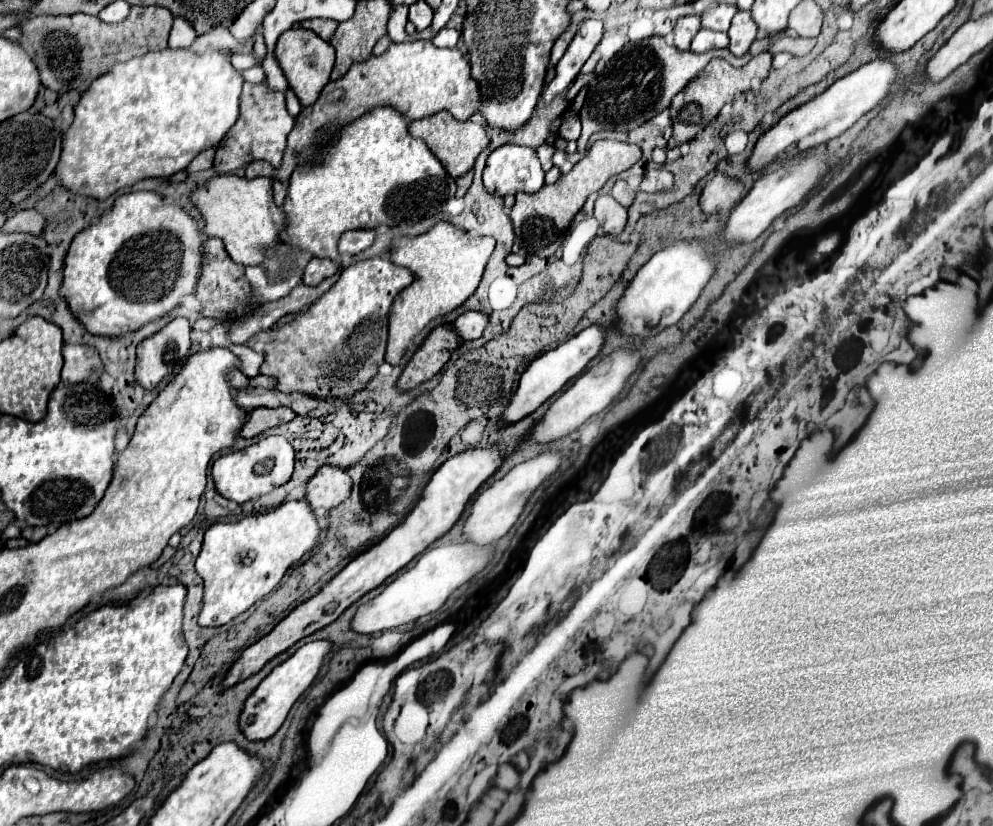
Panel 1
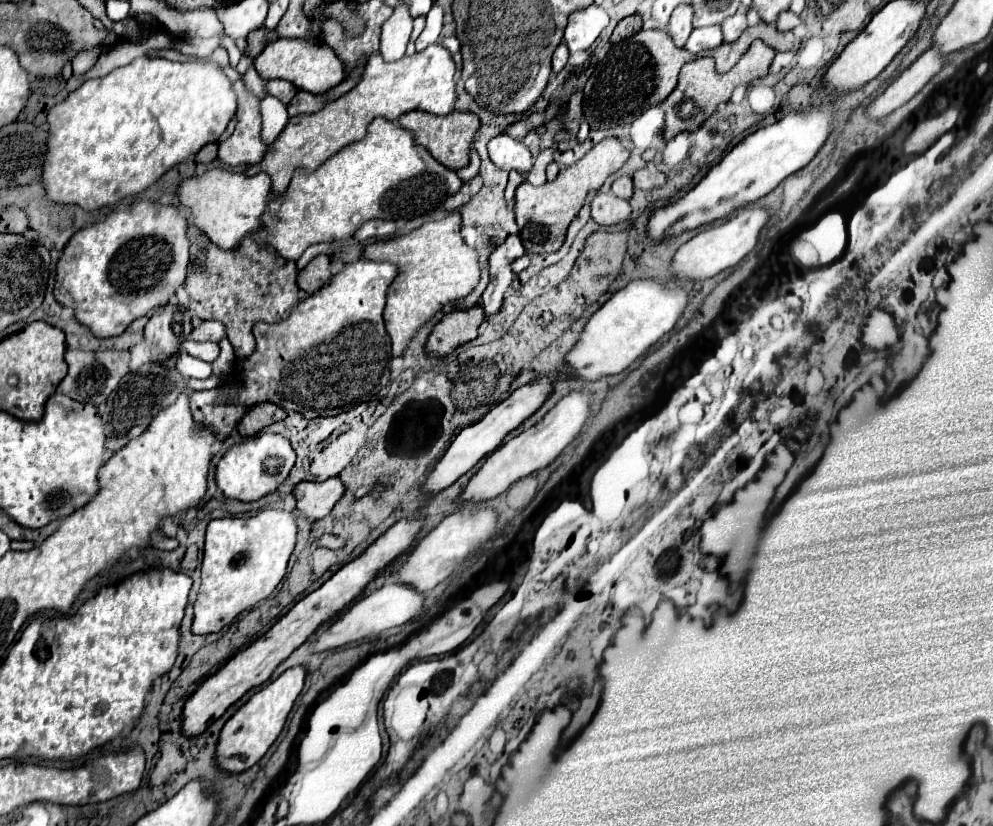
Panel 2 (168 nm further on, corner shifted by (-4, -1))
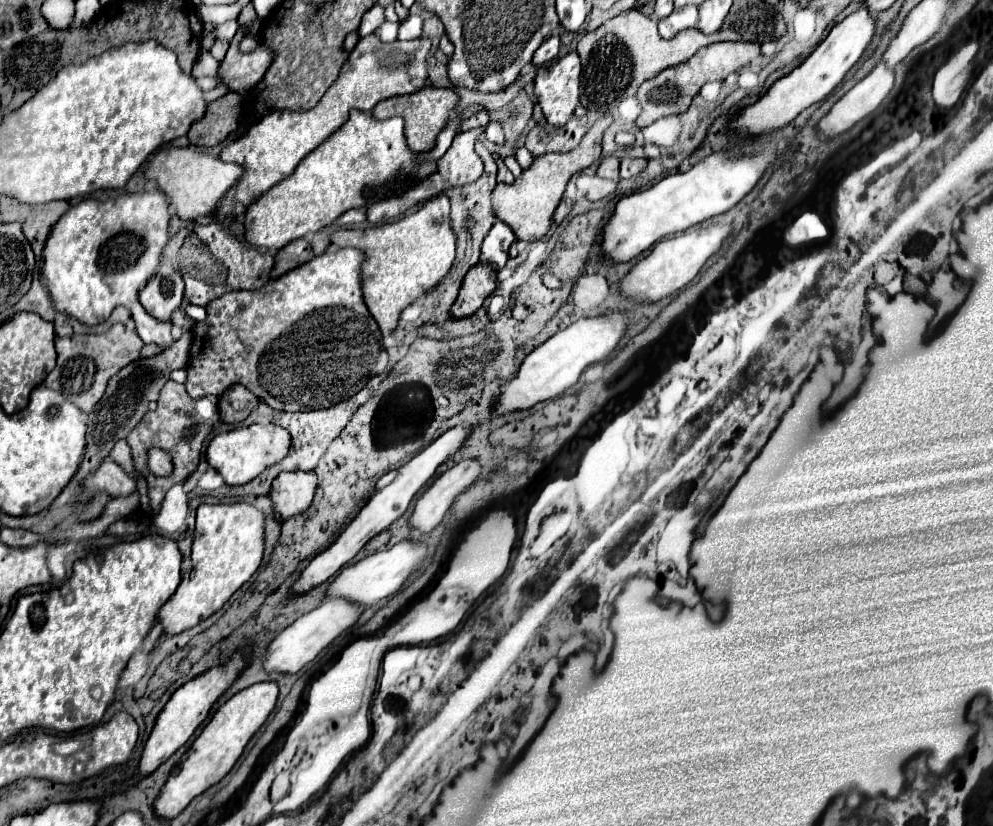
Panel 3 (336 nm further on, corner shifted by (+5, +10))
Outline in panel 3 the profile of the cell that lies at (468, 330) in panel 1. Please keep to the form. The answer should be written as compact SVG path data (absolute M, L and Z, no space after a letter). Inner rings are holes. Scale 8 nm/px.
M497 220L481 244L481 264L487 264L495 272L501 272L501 268L509 260L509 246L515 240L511 228L505 222Z

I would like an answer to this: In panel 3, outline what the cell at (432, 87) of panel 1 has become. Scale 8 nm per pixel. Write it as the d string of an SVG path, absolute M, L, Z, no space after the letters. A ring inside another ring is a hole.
M375 34L361 38L343 64L339 78L331 84L331 88L315 108L273 110L257 124L253 124L239 140L225 146L219 158L223 158L223 162L237 162L245 168L245 174L243 180L239 180L239 184L235 184L235 188L231 188L231 192L223 198L223 204L219 204L219 212L215 212L215 218L229 226L231 216L243 214L251 202L267 194L281 180L289 178L307 154L311 154L349 120L351 108L371 112L381 100L413 94L425 88L425 82L429 78L429 50L431 42L427 38L415 38L409 42L395 40L393 44L381 42Z

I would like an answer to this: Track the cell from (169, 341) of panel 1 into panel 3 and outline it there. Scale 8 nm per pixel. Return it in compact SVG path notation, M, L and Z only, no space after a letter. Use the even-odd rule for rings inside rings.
M163 260L159 272L139 292L139 302L153 318L165 322L181 306L181 300L183 278L175 268L171 268L171 264L167 264L167 260Z

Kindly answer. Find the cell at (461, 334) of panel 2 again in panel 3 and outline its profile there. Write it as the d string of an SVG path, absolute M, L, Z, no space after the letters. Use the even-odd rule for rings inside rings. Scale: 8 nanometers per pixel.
M477 264L463 280L463 288L459 290L459 298L455 300L455 306L451 308L451 316L455 320L473 316L483 300L497 288L495 284L495 272L491 268L483 268L483 264Z

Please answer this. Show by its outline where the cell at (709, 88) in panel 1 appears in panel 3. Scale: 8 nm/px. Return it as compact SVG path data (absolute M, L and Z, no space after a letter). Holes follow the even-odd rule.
M717 42L707 48L701 48L691 60L663 70L659 76L655 76L655 80L647 80L637 92L637 98L643 108L641 116L637 118L637 126L645 128L663 116L685 112L691 100L699 94L703 84L713 80L719 80L719 82L725 80L729 74L741 70L759 54L761 54L761 48L755 42Z

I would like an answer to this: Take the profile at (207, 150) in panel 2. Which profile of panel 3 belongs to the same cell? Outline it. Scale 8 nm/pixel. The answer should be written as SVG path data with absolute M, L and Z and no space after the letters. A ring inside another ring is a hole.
M229 92L223 98L209 102L207 114L191 126L187 138L193 146L215 146L223 142L229 132L239 128L241 116L243 98L235 92Z

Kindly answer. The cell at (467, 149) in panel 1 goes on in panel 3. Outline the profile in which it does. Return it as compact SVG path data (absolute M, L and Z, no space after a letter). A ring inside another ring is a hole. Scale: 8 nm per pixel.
M423 88L423 92L417 92L415 96L399 96L391 100L383 100L373 108L373 116L377 120L387 120L391 116L403 116L405 120L405 138L413 152L429 152L435 146L435 140L439 132L447 126L451 112L457 108L459 96L453 90L447 88Z

